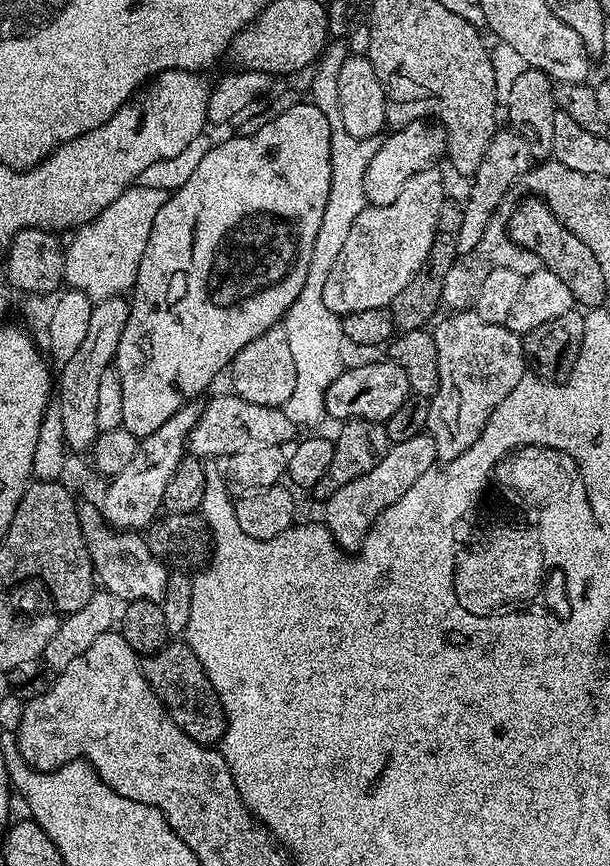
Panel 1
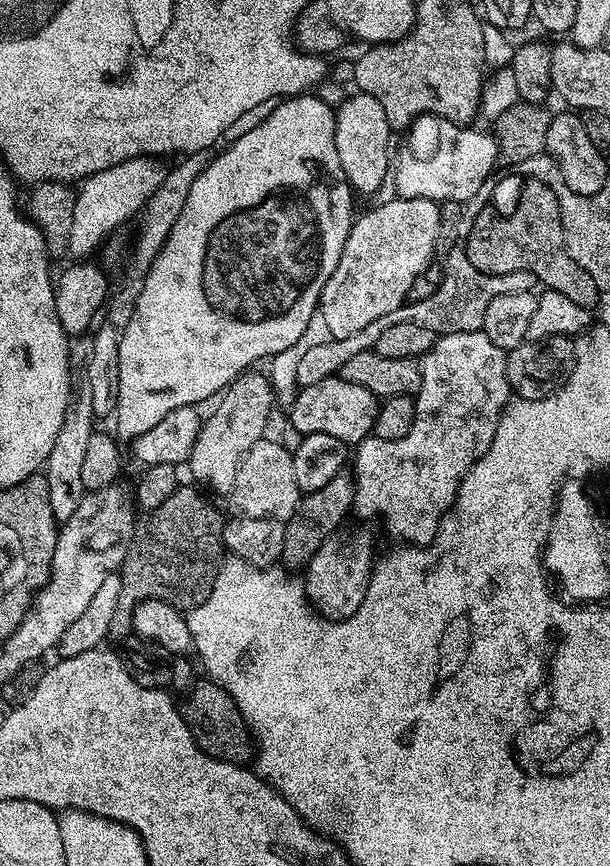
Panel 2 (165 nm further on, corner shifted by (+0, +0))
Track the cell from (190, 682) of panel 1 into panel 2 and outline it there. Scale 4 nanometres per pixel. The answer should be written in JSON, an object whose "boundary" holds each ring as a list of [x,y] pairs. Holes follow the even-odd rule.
{"boundary":[[[211,679],[192,685],[188,700],[182,704],[182,715],[188,723],[190,734],[196,740],[196,745],[215,760],[225,760],[231,764],[247,765],[254,756],[254,737],[249,729],[240,707],[230,698],[230,694],[220,684]]]}

